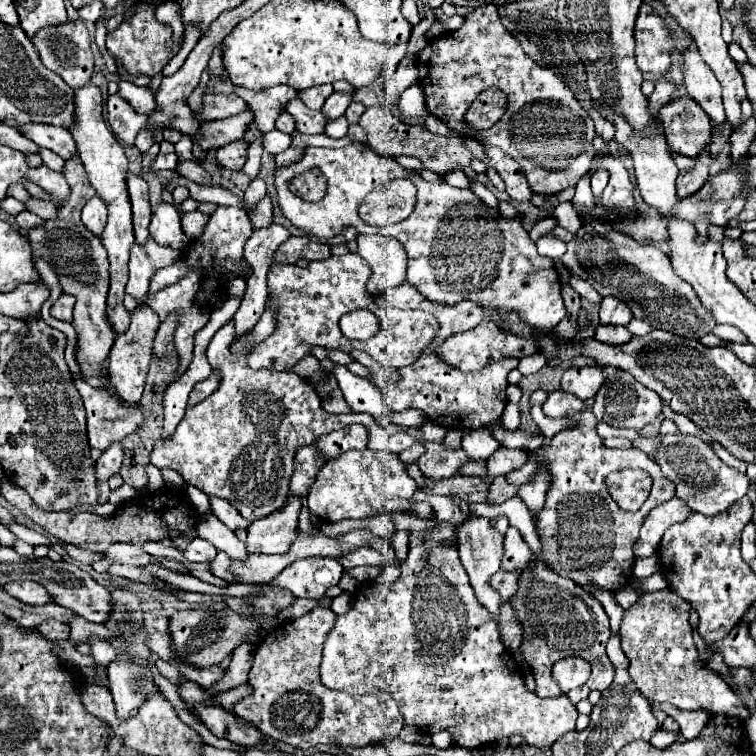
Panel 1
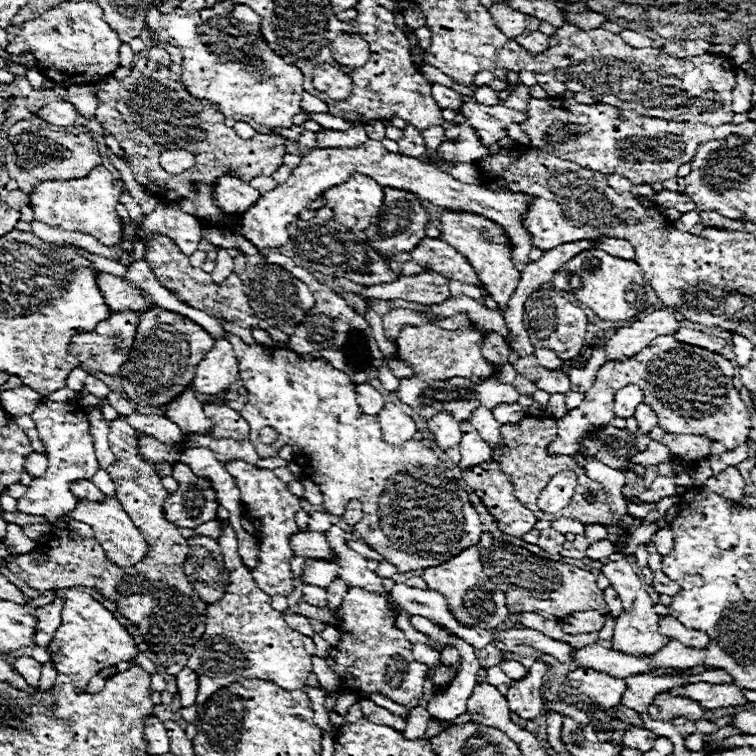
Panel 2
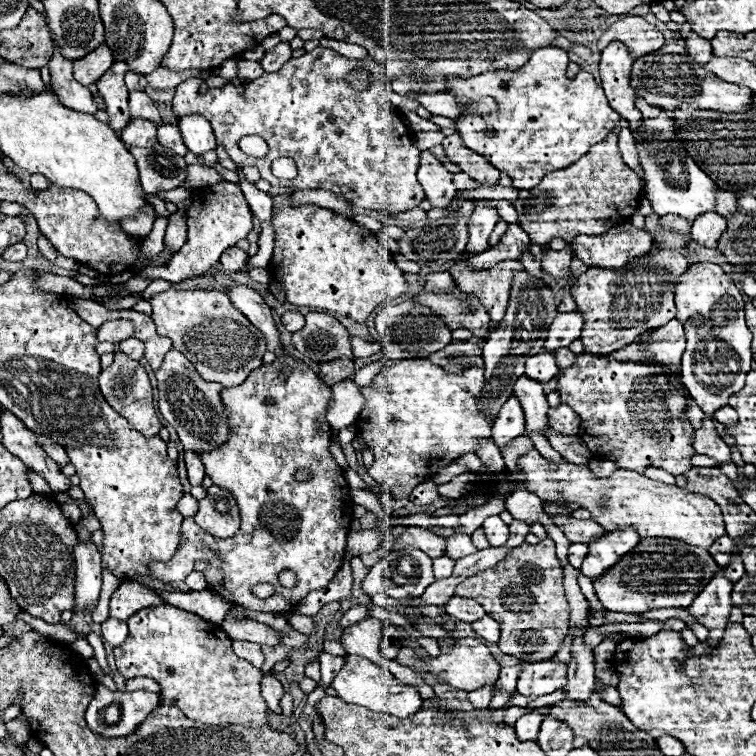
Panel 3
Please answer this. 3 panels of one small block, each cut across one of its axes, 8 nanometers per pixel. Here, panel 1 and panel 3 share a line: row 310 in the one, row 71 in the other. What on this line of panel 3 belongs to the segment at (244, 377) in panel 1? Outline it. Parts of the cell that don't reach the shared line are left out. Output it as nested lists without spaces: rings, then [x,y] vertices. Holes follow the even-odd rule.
[[[280,42],[278,46],[274,46],[272,50],[264,52],[260,66],[264,68],[264,72],[276,72],[280,70],[288,60],[292,58],[292,48],[288,42]]]

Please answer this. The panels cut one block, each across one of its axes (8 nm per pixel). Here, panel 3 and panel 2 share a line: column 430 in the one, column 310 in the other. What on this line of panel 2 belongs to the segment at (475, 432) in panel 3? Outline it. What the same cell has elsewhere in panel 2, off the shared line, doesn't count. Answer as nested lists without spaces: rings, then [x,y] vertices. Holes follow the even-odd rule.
[[[226,332],[226,340],[232,340],[239,361],[239,375],[248,390],[248,404],[240,410],[240,416],[248,420],[250,442],[260,454],[260,458],[276,456],[280,446],[292,446],[294,462],[302,466],[304,474],[318,484],[324,496],[324,508],[330,514],[342,516],[346,504],[352,498],[362,502],[362,522],[352,526],[354,534],[364,540],[372,550],[384,556],[386,562],[400,568],[398,572],[424,570],[432,564],[444,564],[462,552],[466,546],[476,546],[482,534],[482,522],[468,500],[468,492],[456,482],[452,470],[434,456],[430,448],[422,442],[410,440],[408,446],[390,446],[382,440],[378,416],[362,414],[356,404],[356,384],[340,370],[332,368],[326,362],[306,362],[296,352],[288,348],[270,348],[260,344],[246,344],[242,338]],[[262,428],[274,428],[278,440],[274,444],[260,442]]]

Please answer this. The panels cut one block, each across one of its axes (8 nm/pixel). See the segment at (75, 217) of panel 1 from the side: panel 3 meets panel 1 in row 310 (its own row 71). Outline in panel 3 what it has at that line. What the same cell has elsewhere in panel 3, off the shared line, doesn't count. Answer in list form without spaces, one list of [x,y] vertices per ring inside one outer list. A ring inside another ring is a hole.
[[[106,46],[96,48],[94,52],[86,54],[82,60],[74,60],[74,78],[84,84],[90,86],[94,82],[100,80],[100,76],[114,64],[112,52]]]

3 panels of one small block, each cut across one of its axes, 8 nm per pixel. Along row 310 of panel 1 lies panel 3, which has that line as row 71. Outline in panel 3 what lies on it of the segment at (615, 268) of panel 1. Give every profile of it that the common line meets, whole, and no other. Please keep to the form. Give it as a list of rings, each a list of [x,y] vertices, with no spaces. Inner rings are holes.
[[[666,44],[664,48],[646,54],[638,58],[632,66],[630,84],[636,90],[638,98],[648,100],[648,104],[658,108],[670,108],[670,110],[714,110],[714,112],[752,112],[752,90],[724,82],[712,72],[704,70],[688,52],[684,46],[678,44]]]

